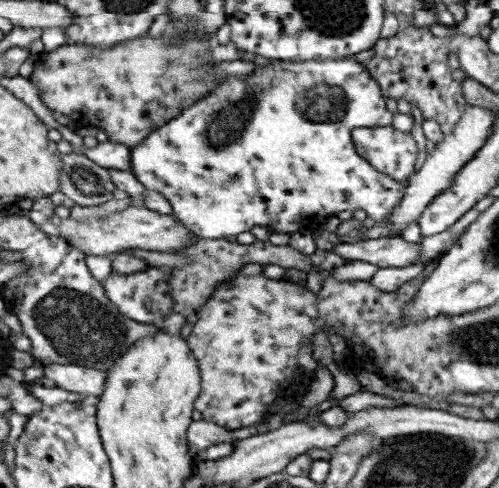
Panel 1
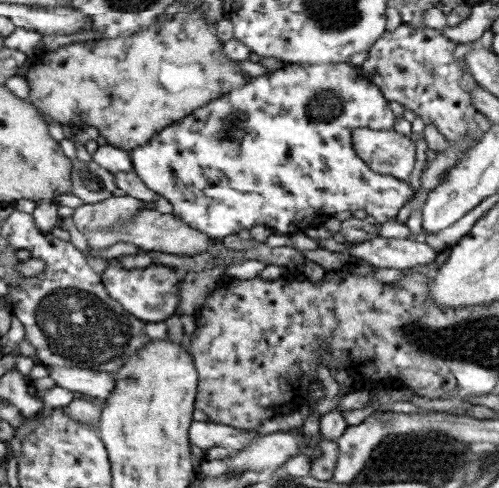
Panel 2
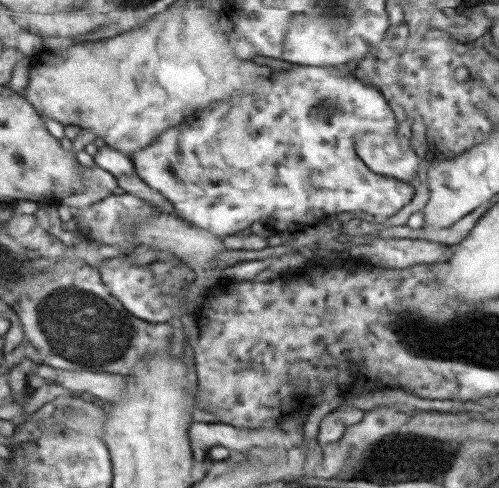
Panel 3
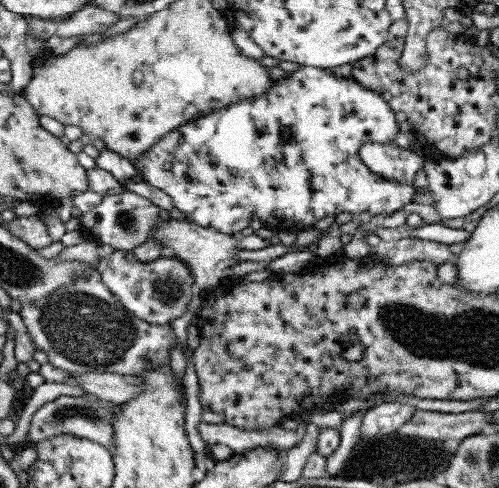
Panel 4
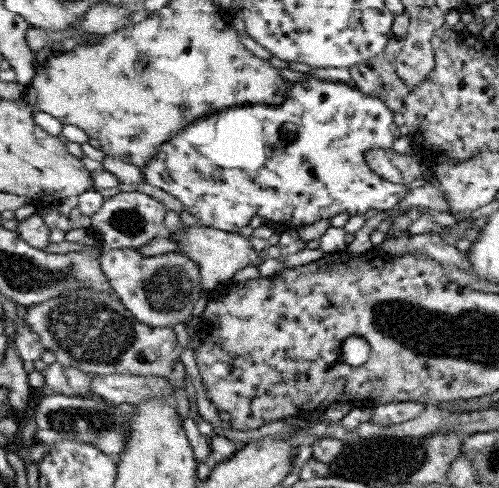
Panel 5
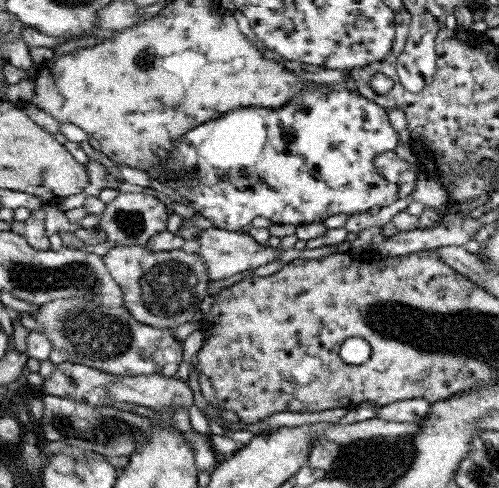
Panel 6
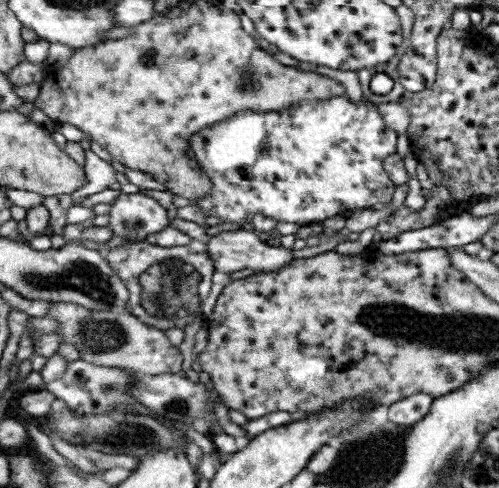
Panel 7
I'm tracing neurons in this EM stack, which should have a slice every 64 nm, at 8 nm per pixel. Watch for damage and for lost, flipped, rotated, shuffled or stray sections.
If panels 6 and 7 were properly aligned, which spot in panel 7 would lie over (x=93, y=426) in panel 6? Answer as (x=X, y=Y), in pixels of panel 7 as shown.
(x=93, y=426)

